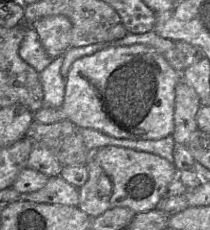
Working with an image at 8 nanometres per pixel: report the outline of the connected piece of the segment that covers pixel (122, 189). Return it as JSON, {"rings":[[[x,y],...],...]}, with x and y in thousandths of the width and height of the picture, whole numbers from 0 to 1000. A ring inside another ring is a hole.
{"rings":[[[495,635],[433,687],[495,739],[533,796],[529,900],[605,900],[643,926],[733,909],[781,857],[848,739],[819,704],[710,661],[562,635]]]}

